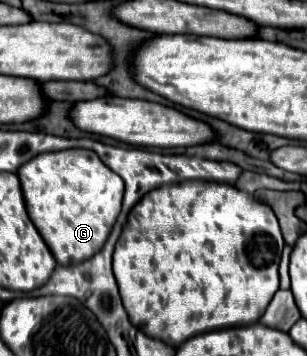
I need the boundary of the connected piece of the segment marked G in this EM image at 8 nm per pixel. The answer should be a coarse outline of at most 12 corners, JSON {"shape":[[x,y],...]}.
{"shape":[[94,152],[18,170],[28,216],[58,264],[102,250],[124,184]]}

